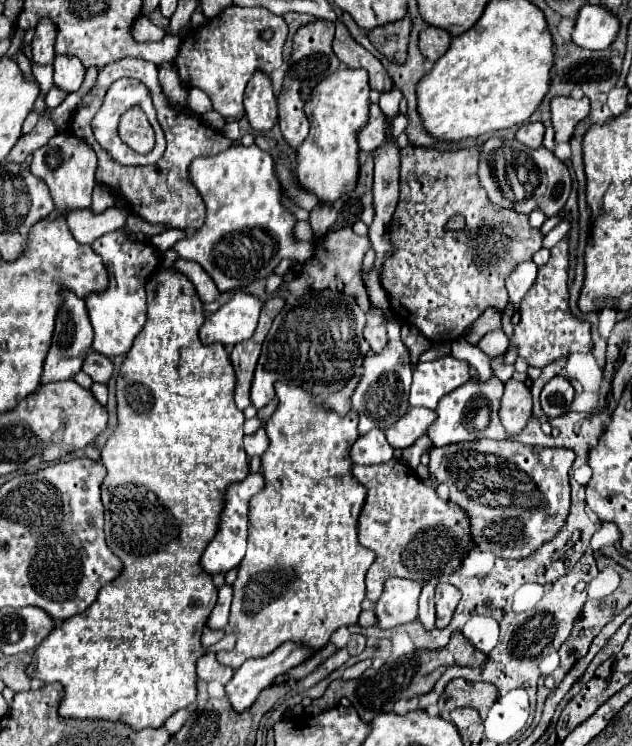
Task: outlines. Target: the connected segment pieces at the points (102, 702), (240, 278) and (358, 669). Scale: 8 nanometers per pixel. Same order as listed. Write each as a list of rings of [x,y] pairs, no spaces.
[[[159,266],[157,272],[145,282],[145,290],[147,290],[147,306],[149,306],[147,326],[135,338],[131,350],[125,354],[125,360],[121,364],[121,370],[117,376],[117,426],[101,450],[101,462],[107,468],[107,476],[101,484],[101,500],[105,506],[105,540],[107,540],[107,546],[111,548],[111,552],[123,562],[123,570],[113,582],[105,584],[99,590],[97,600],[85,612],[75,614],[75,616],[63,620],[61,626],[53,628],[49,632],[49,636],[41,642],[41,646],[35,648],[35,652],[31,656],[31,664],[27,666],[29,678],[63,684],[65,694],[59,704],[61,718],[115,720],[115,722],[127,724],[131,730],[159,728],[179,708],[187,708],[189,704],[193,704],[195,694],[197,694],[197,690],[195,690],[195,682],[197,682],[195,658],[200,658],[205,652],[216,653],[220,650],[231,650],[235,646],[235,635],[224,638],[222,647],[207,649],[203,648],[201,644],[203,626],[217,602],[217,588],[213,586],[211,576],[203,574],[203,570],[199,566],[199,558],[201,558],[205,546],[211,542],[211,538],[217,532],[217,522],[219,522],[219,514],[223,510],[223,496],[225,496],[227,486],[231,482],[241,482],[249,474],[249,470],[247,470],[249,462],[247,462],[247,454],[243,450],[243,422],[245,422],[245,418],[243,418],[243,412],[233,402],[233,390],[235,390],[233,366],[231,366],[225,346],[219,346],[219,344],[203,346],[199,340],[199,328],[201,328],[205,316],[203,316],[203,304],[197,296],[193,282],[175,268]]]
[[[253,144],[249,148],[247,146],[231,146],[217,156],[195,158],[189,166],[189,176],[207,206],[207,216],[205,216],[205,224],[193,236],[179,240],[173,246],[173,250],[181,258],[189,258],[189,260],[195,260],[197,264],[201,264],[201,268],[213,278],[213,282],[217,284],[217,288],[221,292],[231,292],[241,286],[253,284],[255,280],[267,278],[283,258],[303,262],[305,258],[311,256],[311,252],[313,252],[311,244],[295,244],[293,226],[297,220],[289,210],[285,210],[281,206],[281,186],[275,176],[273,158],[265,150],[261,150],[257,144]]]
[[[361,660],[353,666],[349,666],[345,672],[343,672],[343,680],[353,680],[353,678],[359,678],[367,668],[371,666],[371,660]]]

